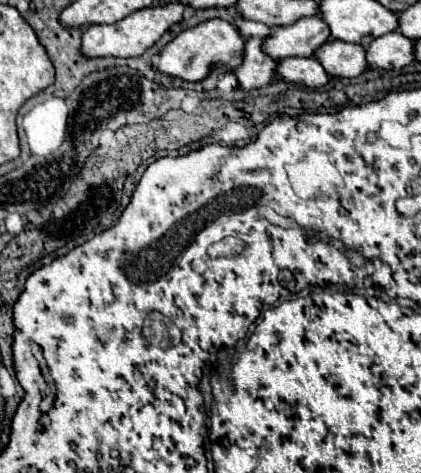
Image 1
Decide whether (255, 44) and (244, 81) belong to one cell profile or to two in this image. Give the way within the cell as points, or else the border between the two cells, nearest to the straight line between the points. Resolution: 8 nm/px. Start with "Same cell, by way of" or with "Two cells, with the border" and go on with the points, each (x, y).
Same cell, by way of (248, 62)

